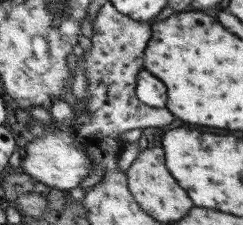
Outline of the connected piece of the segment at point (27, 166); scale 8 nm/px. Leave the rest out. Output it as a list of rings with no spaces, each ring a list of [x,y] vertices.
[[[31,106],[28,112],[35,120],[39,120],[46,125],[44,137],[35,138],[30,141],[25,150],[22,151],[22,171],[31,177],[47,184],[49,187],[56,187],[61,191],[68,191],[79,186],[79,183],[89,175],[93,169],[90,157],[85,150],[74,141],[74,137],[63,133],[52,125],[50,110],[43,106]]]

